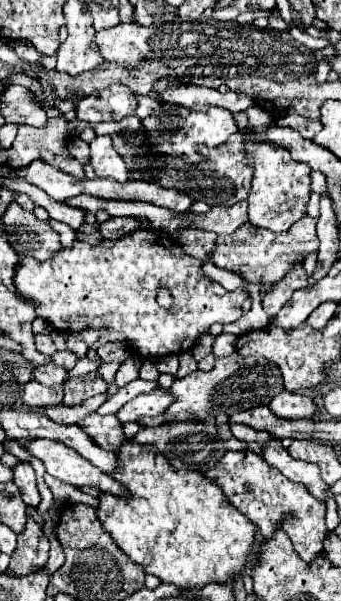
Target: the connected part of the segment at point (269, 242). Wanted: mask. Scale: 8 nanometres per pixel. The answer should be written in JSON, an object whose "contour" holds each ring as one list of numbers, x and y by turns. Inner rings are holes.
{"contour":[[304,215,284,233,270,233,268,229,258,229,252,223,244,223,232,235,220,235,216,239,216,247,210,255,210,261,220,269,238,273,246,283,276,285,276,281,282,281,284,275,292,269,292,265,318,251,316,223,318,219]]}

